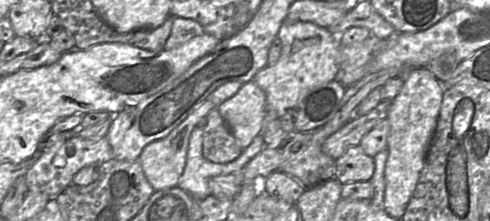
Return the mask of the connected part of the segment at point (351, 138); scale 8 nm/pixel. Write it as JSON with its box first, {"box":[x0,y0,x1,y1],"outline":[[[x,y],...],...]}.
{"box":[323,102,389,160],"outline":[[[382,102],[366,115],[354,117],[324,142],[323,152],[336,160],[348,148],[359,146],[362,138],[380,121],[387,118],[388,105],[389,103]]]}

